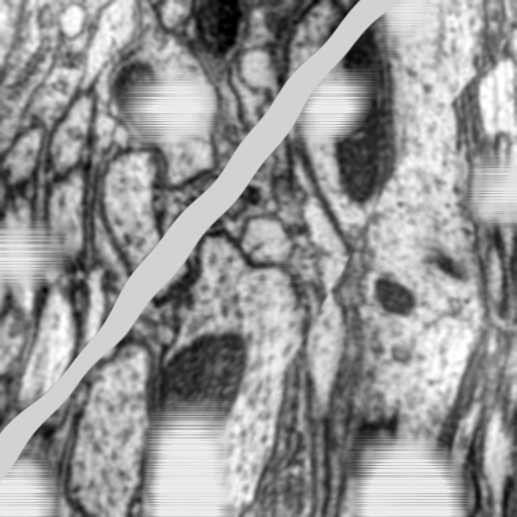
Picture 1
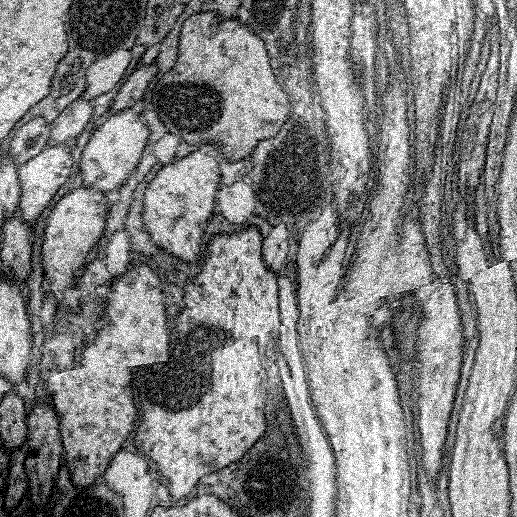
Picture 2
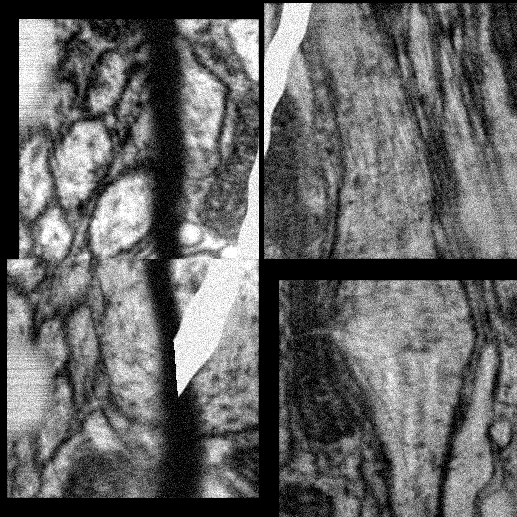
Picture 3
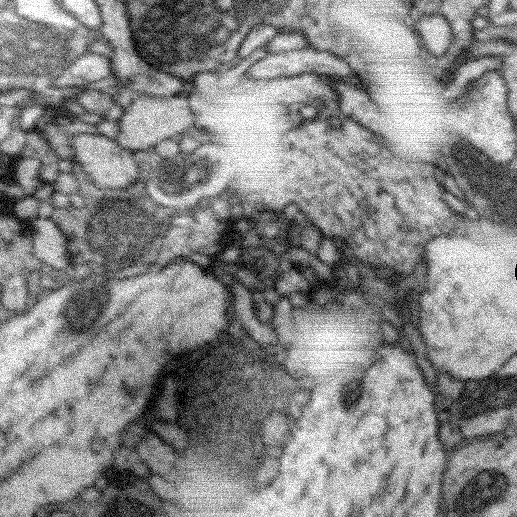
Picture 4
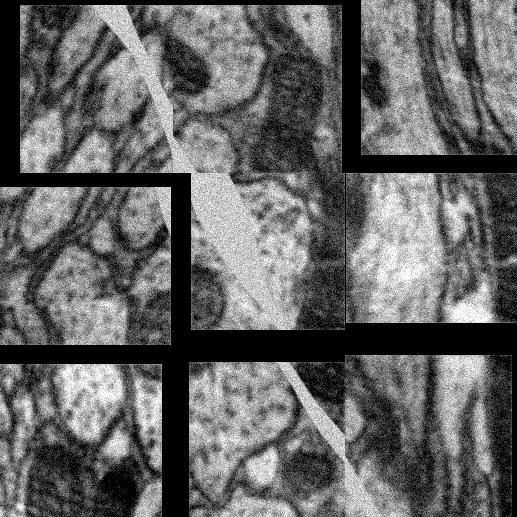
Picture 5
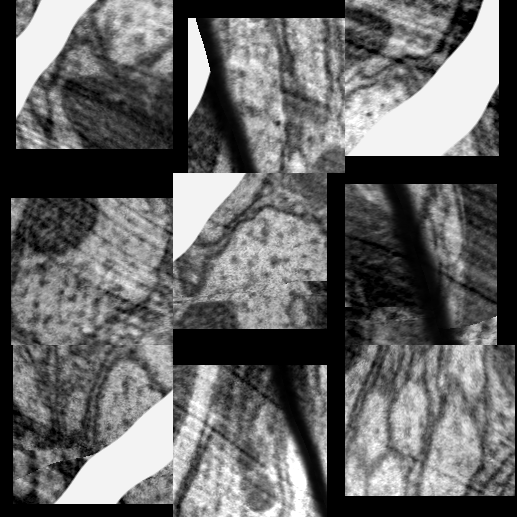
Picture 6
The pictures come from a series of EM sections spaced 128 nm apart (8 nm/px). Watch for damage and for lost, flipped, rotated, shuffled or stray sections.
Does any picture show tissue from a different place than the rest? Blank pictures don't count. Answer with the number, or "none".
4

